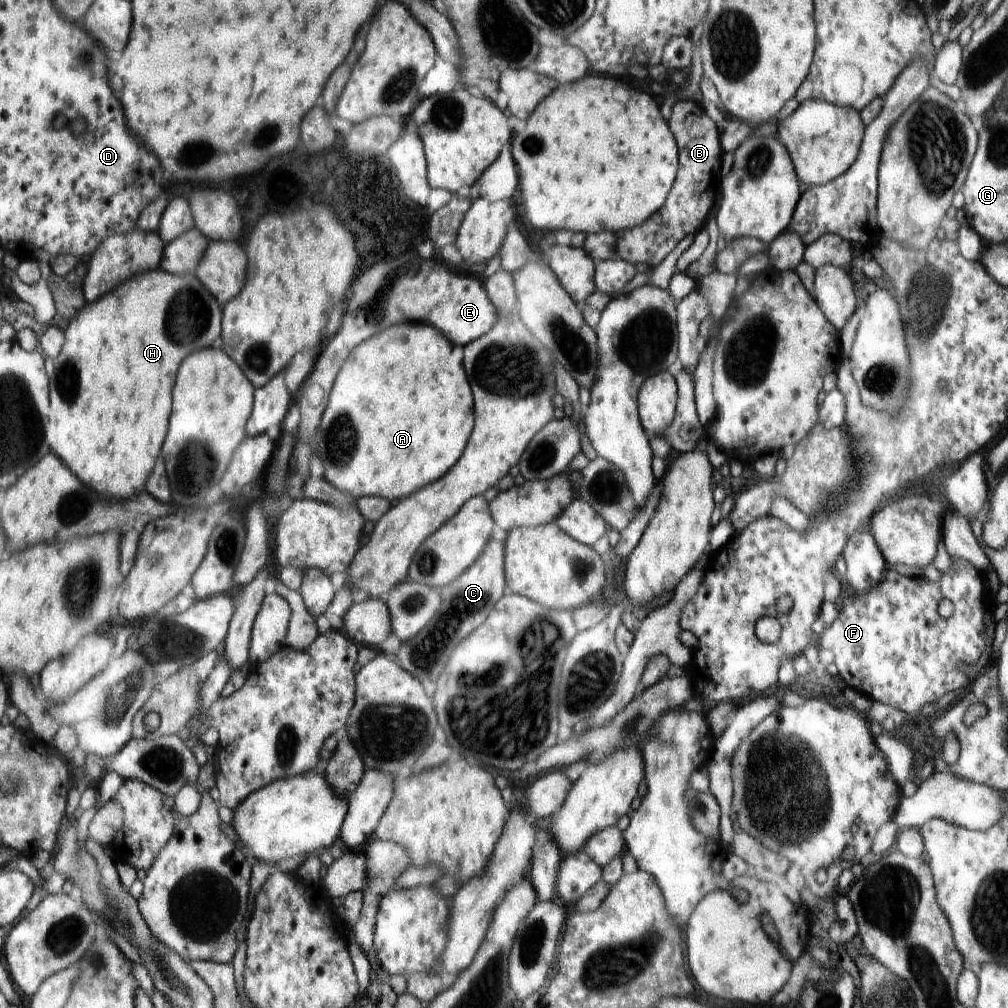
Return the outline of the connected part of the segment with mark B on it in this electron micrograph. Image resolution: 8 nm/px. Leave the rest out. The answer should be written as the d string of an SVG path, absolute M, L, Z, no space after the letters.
M680 99L672 106L670 130L679 150L679 167L665 203L648 220L628 230L616 232L617 258L632 264L658 266L689 234L698 234L716 209L722 180L719 128L698 100Z

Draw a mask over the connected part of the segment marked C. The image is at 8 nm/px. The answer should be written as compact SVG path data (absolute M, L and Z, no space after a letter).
M490 541L478 561L456 581L439 590L446 600L446 606L442 606L442 614L438 614L438 618L434 618L430 626L425 626L426 630L421 630L422 634L418 633L408 641L400 643L394 660L423 685L438 680L438 674L444 672L452 650L457 648L456 644L482 625L486 617L493 612L492 608L495 608L504 596L504 586L508 585L505 582L504 548L502 543Z

